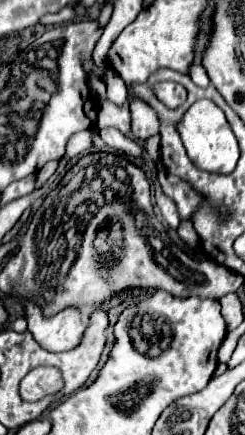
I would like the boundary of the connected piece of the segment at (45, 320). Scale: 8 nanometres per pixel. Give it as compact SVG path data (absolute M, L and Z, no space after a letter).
M21 301L21 307L27 319L27 329L43 349L61 353L79 345L87 327L85 315L79 307L65 307L55 315L43 315L35 303L27 301Z

